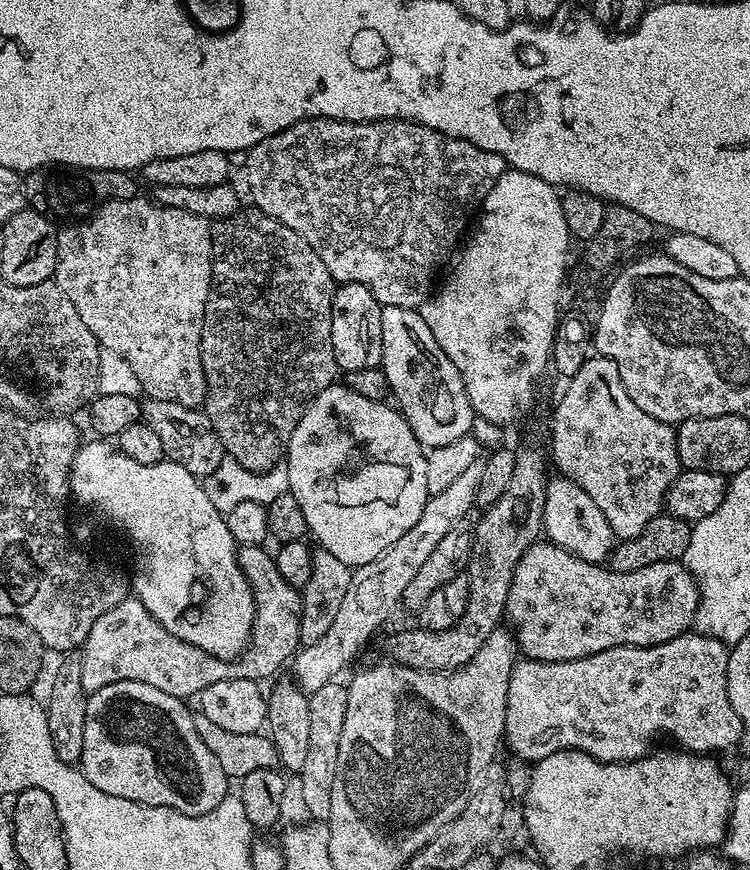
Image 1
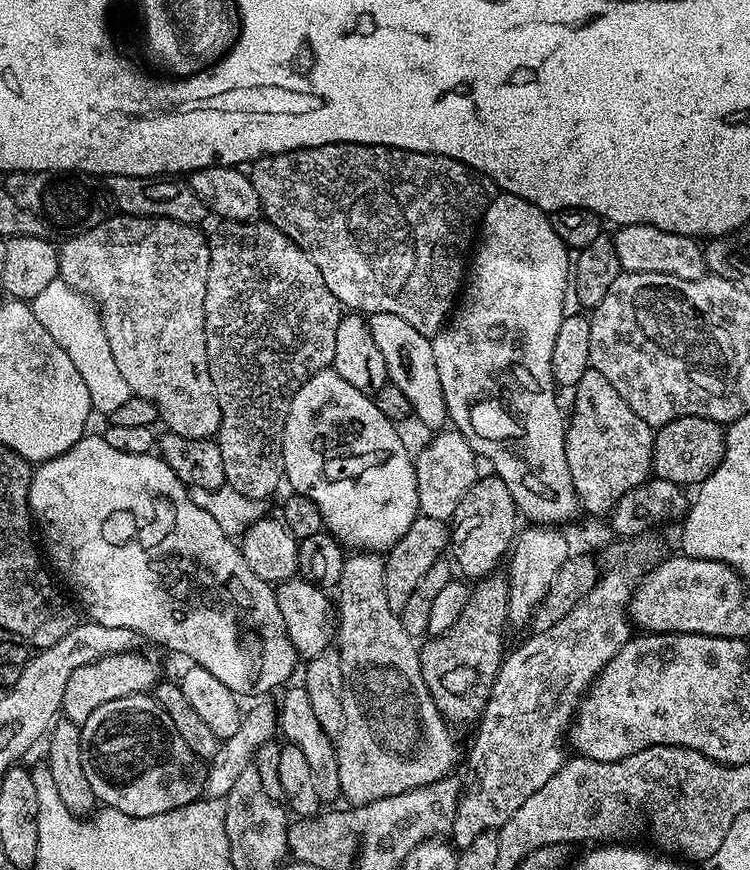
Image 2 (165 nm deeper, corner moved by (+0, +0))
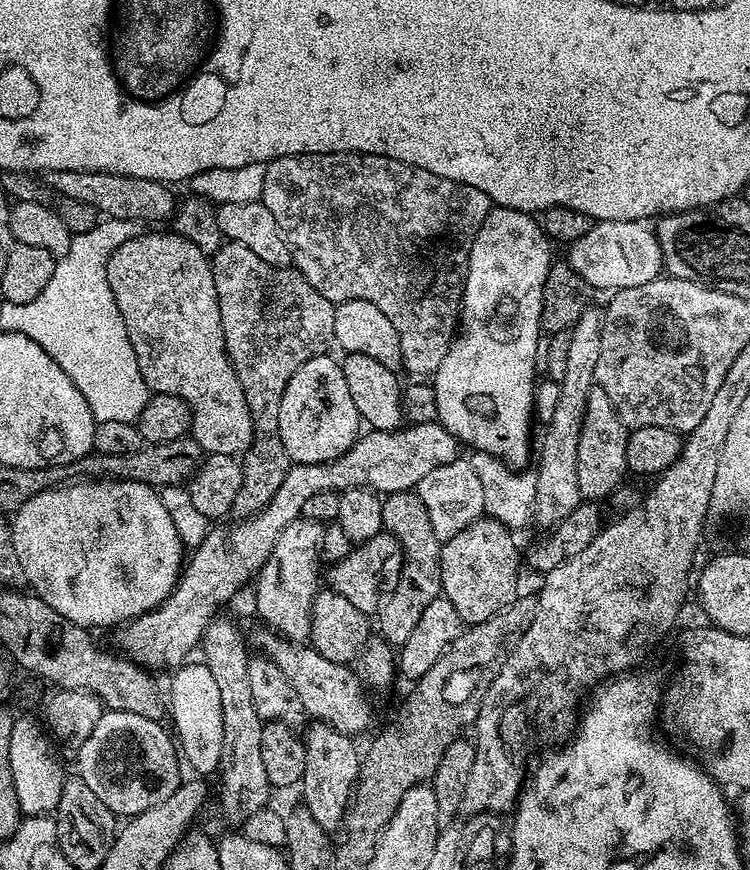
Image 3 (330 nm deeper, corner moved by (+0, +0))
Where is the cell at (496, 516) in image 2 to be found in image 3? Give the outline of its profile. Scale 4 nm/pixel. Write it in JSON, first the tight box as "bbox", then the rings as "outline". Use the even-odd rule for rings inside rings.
{"bbox":[441,516,522,625],"outline":[[[483,516],[441,545],[441,593],[467,625],[488,621],[494,614],[509,608],[519,596],[518,568],[520,564],[522,566],[522,554],[519,554],[513,536],[510,528],[498,520]]]}

